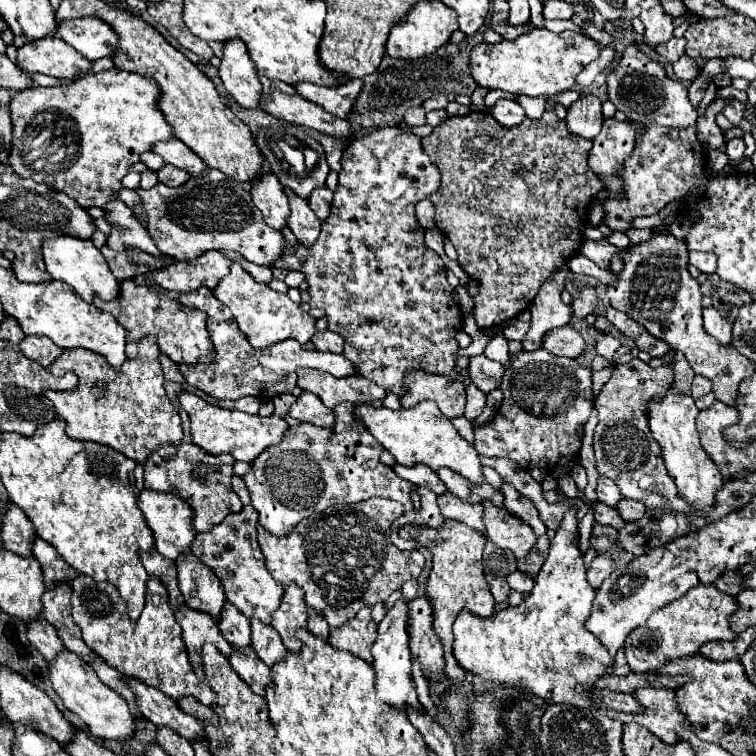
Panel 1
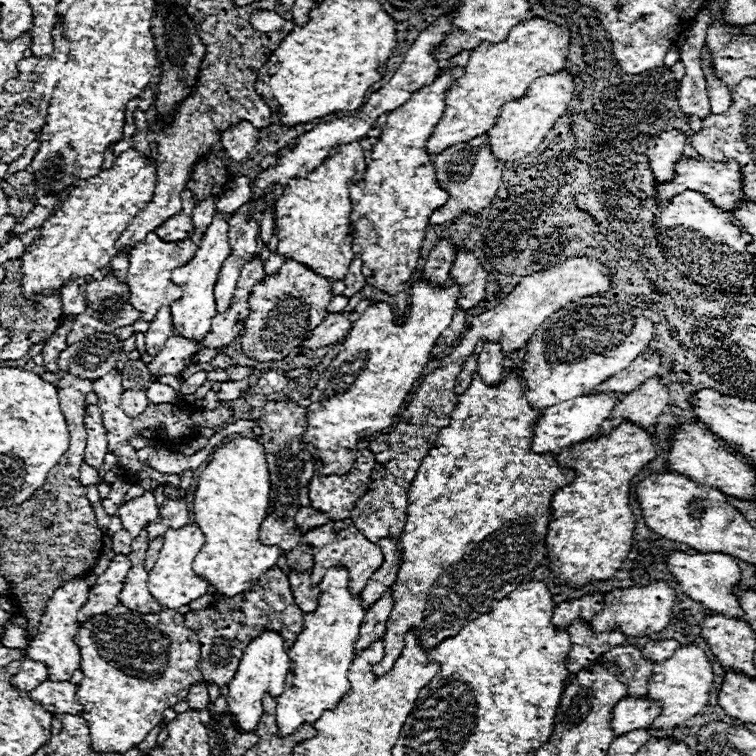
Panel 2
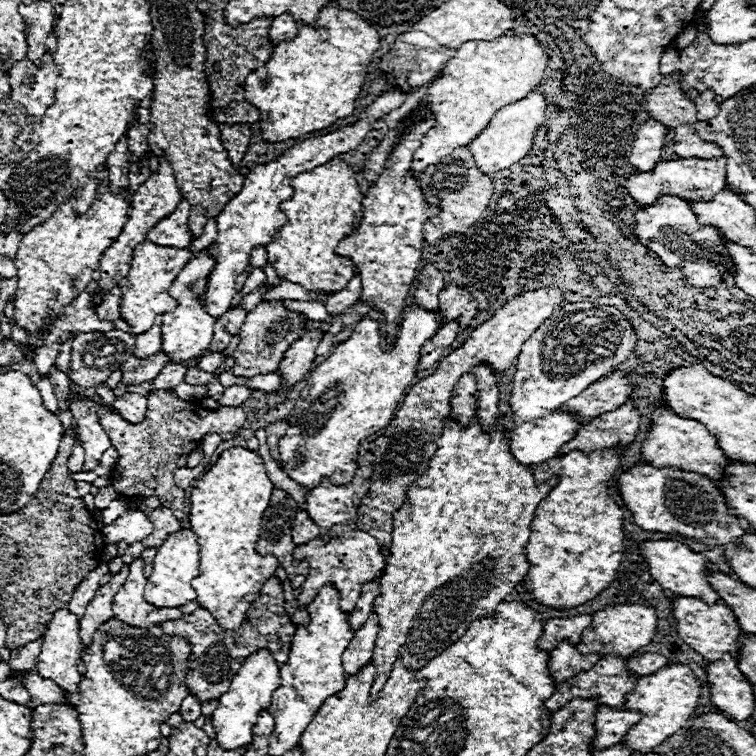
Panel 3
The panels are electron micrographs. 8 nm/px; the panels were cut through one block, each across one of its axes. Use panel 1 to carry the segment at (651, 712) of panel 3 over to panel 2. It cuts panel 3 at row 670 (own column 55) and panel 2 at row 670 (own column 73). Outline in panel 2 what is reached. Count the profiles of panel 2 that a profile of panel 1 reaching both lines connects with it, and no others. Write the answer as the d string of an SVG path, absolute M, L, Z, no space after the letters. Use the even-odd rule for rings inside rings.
M682 646L678 652L674 652L672 658L658 662L654 666L654 674L648 682L648 694L646 698L652 702L660 702L662 714L654 718L654 722L646 730L668 730L668 728L678 728L692 716L700 714L700 710L706 706L710 690L714 684L714 674L712 674L712 664L708 656L696 648L696 646Z

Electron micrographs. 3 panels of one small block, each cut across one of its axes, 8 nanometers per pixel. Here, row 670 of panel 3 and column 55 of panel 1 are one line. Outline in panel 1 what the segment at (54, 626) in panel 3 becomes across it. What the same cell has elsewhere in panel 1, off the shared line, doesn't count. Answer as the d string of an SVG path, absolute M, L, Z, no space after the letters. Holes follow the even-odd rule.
M42 38L20 46L16 64L26 74L46 74L64 80L88 72L92 62L62 42L62 38Z

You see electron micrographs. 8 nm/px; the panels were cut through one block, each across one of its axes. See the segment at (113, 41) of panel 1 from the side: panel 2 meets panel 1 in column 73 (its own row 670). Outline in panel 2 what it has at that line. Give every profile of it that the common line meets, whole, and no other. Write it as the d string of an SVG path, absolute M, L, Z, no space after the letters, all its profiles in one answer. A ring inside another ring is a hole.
M24 658L20 672L10 680L10 684L14 684L14 688L18 688L20 692L30 692L36 688L36 684L40 684L42 680L48 680L48 670L44 664L38 664L30 658Z

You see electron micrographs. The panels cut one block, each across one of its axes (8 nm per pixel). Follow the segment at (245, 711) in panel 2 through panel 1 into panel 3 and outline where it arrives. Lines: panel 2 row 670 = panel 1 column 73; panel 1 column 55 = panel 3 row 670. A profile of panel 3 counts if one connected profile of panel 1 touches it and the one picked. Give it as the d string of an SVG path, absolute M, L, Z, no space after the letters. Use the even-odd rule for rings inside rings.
M268 650L254 652L246 658L238 674L232 678L228 692L218 698L218 708L212 712L212 726L216 732L216 740L222 748L242 748L252 742L252 726L262 710L266 710L272 702L272 692L280 686L280 668L270 656Z

